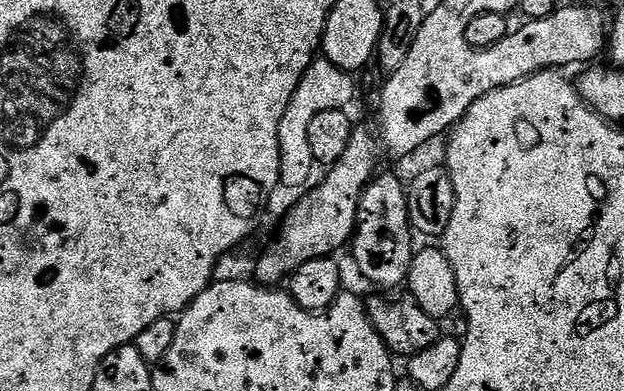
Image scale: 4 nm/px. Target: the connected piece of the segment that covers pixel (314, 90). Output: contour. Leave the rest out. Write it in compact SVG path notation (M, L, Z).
M322 55L316 56L315 61L307 68L297 91L293 91L293 99L289 99L289 107L285 107L285 115L281 115L281 127L279 128L280 186L288 185L291 189L302 190L308 184L306 181L311 177L311 169L316 168L313 151L309 148L309 123L313 123L313 119L321 115L321 111L346 110L347 104L355 97L355 80L352 74L346 73L344 69L337 67Z

